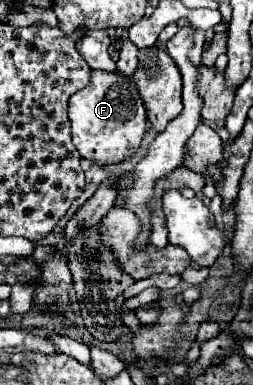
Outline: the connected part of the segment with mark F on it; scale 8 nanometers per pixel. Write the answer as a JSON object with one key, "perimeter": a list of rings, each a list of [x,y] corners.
{"perimeter":[[[94,70],[90,84],[70,98],[72,142],[92,164],[120,164],[132,158],[146,132],[146,110],[130,76]]]}

